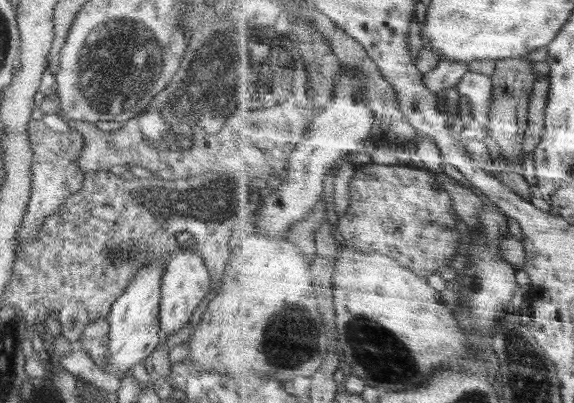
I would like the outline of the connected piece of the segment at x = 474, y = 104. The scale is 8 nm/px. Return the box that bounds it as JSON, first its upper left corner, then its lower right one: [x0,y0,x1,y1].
[456,71,495,135]

